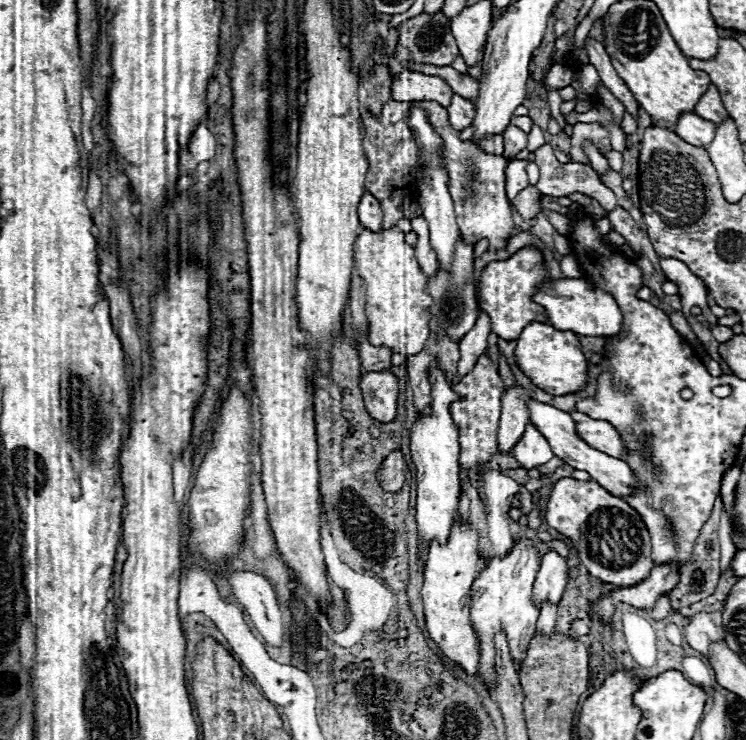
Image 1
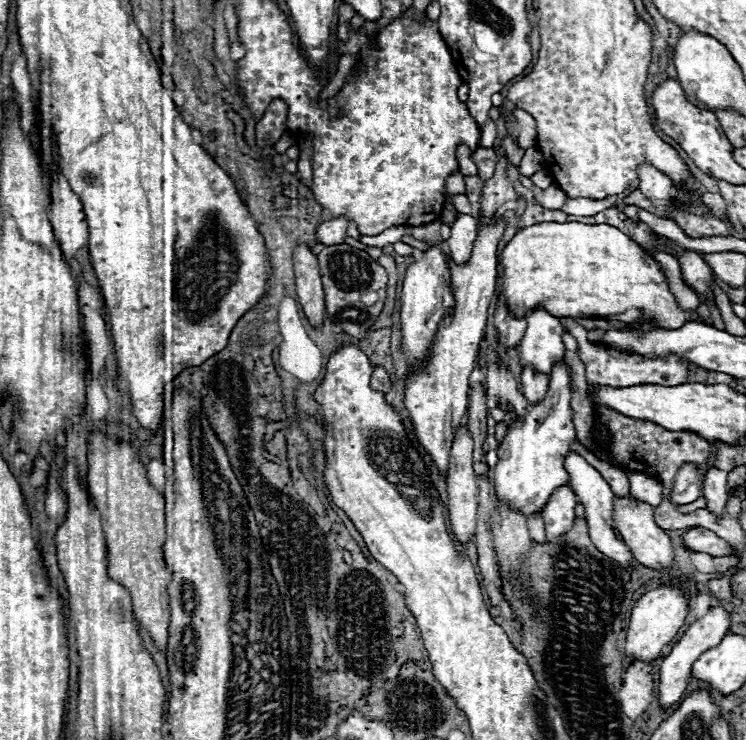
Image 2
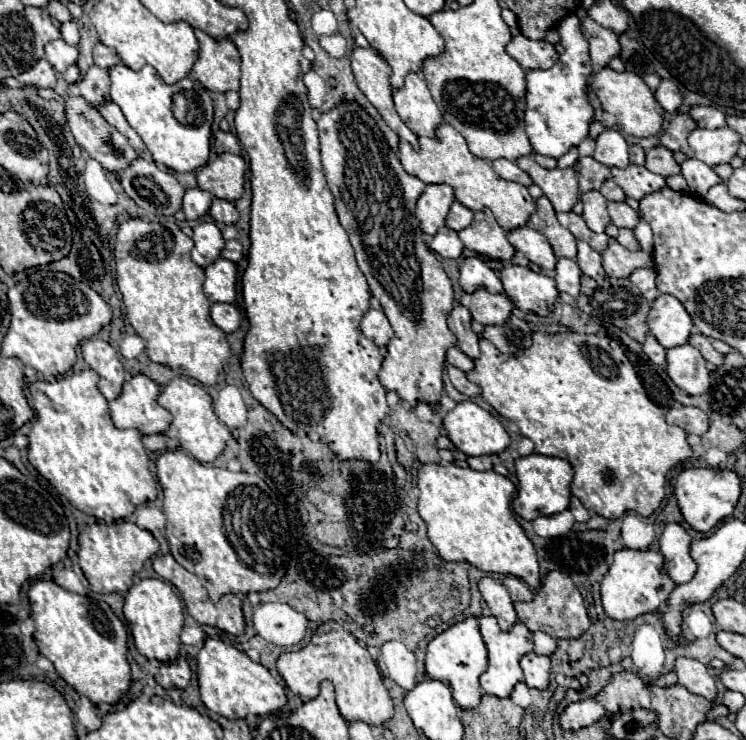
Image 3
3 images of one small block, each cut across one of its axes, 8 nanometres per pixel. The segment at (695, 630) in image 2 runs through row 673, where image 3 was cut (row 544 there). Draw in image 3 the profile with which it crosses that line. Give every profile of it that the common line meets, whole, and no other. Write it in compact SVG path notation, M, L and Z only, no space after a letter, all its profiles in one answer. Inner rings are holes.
M678 522L668 524L660 536L660 552L666 558L666 572L676 584L690 582L696 574L698 566L690 556L690 544L692 536Z

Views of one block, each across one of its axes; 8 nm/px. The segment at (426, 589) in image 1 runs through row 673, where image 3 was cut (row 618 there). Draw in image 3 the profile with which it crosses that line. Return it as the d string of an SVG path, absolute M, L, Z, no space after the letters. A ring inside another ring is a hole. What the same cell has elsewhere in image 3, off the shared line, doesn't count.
M474 616L450 626L442 634L438 634L434 640L428 642L426 648L426 674L428 678L442 680L450 684L454 700L460 704L460 708L476 708L476 704L482 698L482 688L478 684L480 674L488 666L488 654L486 644L478 630L478 620Z

